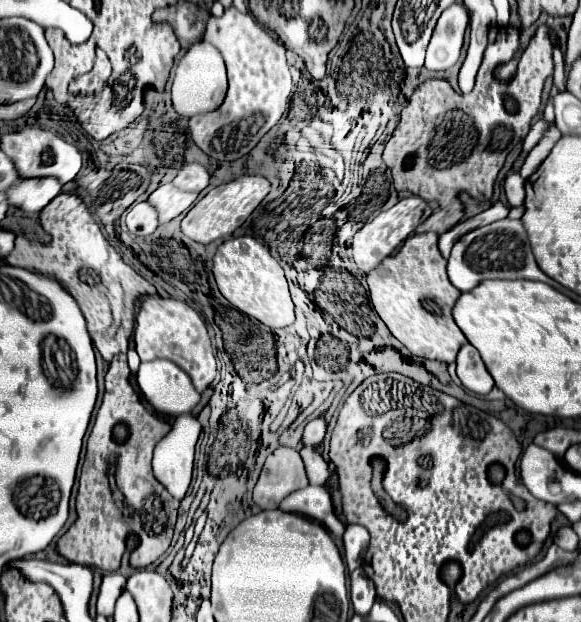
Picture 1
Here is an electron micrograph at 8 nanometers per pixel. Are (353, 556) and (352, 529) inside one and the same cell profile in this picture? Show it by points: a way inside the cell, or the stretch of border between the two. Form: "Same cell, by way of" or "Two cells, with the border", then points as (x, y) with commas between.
Same cell, by way of (357, 543)

